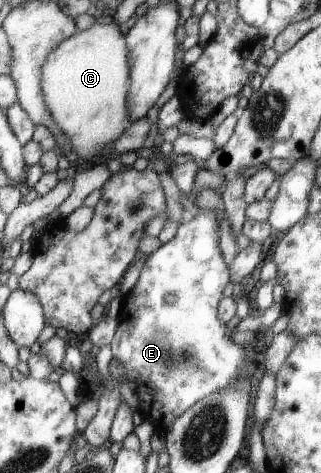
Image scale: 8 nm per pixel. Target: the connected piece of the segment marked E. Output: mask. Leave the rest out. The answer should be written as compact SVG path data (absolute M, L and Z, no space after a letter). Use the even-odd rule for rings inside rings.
M200 208L196 216L188 216L186 221L179 224L171 240L160 244L155 251L144 256L138 280L128 293L122 296L120 313L116 316L118 324L110 343L111 359L122 364L124 374L120 378L108 372L110 385L107 388L105 385L100 385L99 392L95 396L98 410L81 432L91 449L108 440L114 414L123 401L119 392L123 381L132 383L129 386L133 389L134 404L140 410L143 420L148 421L155 432L163 435L168 426L194 402L198 402L208 394L220 392L224 386L230 386L248 368L248 360L244 358L244 348L230 340L233 331L216 314L217 305L223 298L222 291L229 282L228 267L218 245L220 238L218 224L220 220L216 210ZM169 294L174 296L171 303L166 301Z

